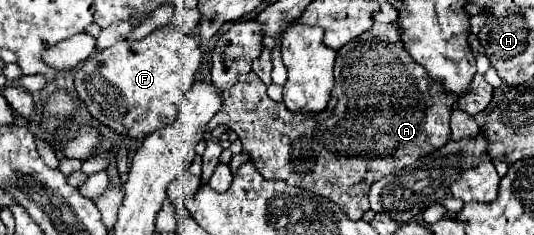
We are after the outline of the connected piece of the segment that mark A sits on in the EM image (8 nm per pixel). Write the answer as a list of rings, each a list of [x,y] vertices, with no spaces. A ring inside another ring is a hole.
[[[373,23],[369,31],[337,51],[335,87],[329,107],[319,115],[289,113],[283,103],[269,99],[267,87],[263,87],[253,71],[239,75],[237,83],[223,91],[223,97],[223,107],[207,123],[207,131],[213,131],[217,125],[229,125],[265,179],[281,179],[293,187],[321,195],[339,205],[351,219],[361,219],[367,211],[367,195],[375,181],[409,167],[449,141],[449,119],[455,103],[455,99],[447,95],[439,83],[427,79],[423,67],[407,55],[397,27],[385,23]]]

